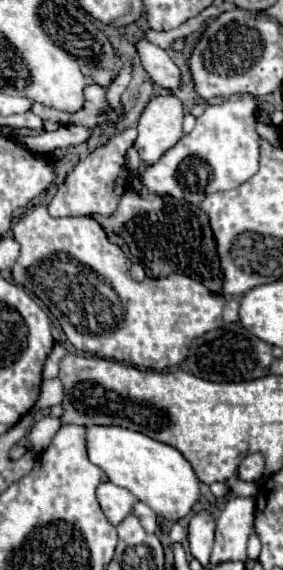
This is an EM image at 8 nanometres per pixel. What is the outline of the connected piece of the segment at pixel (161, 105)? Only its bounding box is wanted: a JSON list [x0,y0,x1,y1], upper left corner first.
[135,96,183,166]

